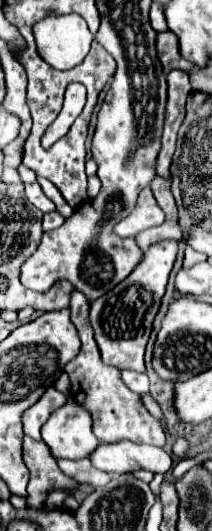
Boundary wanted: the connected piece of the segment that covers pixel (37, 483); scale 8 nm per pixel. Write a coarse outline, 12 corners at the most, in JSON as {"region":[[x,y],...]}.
{"region":[[24,437],[22,459],[30,471],[26,505],[42,507],[52,489],[75,491],[80,481],[64,475],[44,441]]}

